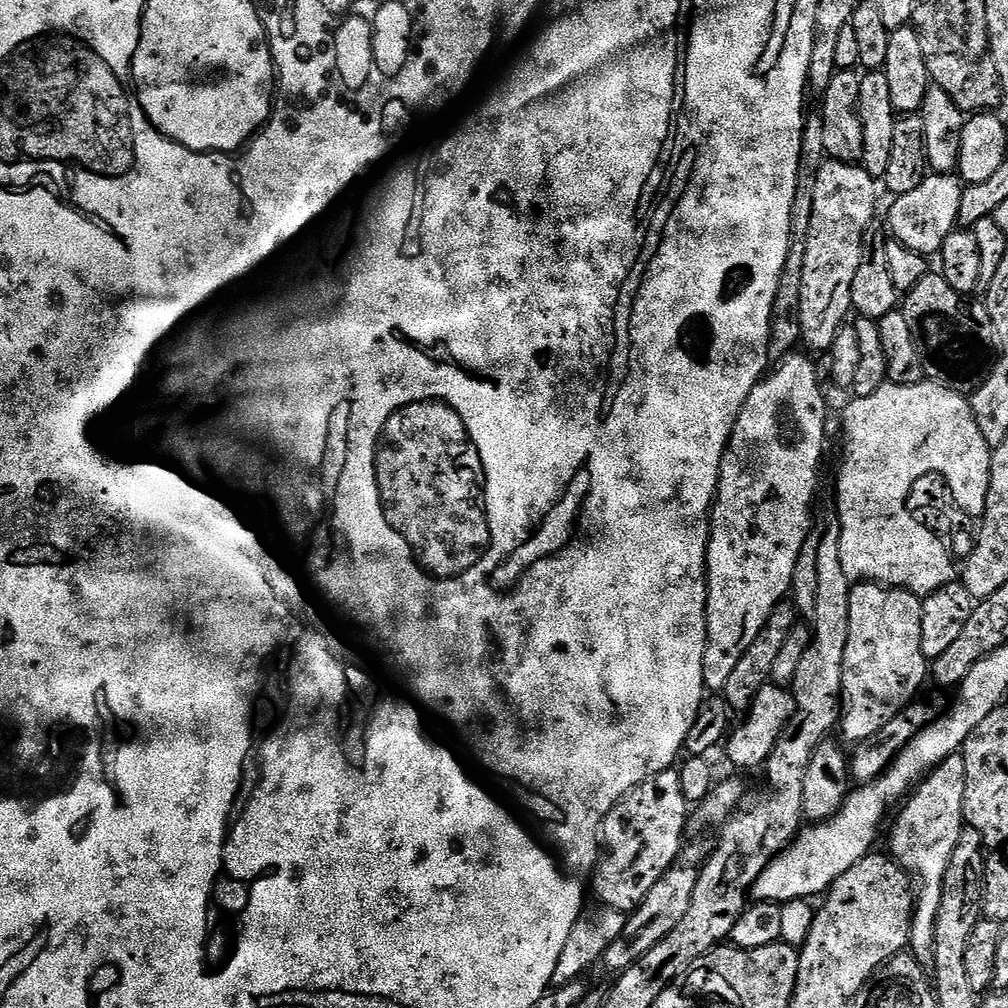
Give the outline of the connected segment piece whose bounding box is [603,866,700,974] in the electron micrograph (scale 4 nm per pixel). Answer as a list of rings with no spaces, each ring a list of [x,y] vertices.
[[[680,867],[669,868],[661,880],[654,882],[654,890],[650,890],[650,894],[646,894],[646,898],[636,907],[635,912],[625,919],[622,934],[608,947],[603,959],[612,974],[625,972],[630,966],[634,966],[634,962],[654,950],[654,946],[658,946],[658,942],[662,942],[662,938],[666,938],[666,934],[670,934],[670,930],[674,930],[674,926],[682,922],[682,918],[686,918],[686,910],[690,910],[690,901],[694,899],[694,886],[700,873],[695,867]]]

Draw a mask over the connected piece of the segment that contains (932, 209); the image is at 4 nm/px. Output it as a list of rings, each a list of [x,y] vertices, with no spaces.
[[[928,174],[910,194],[902,194],[895,197],[891,202],[892,209],[888,212],[888,224],[892,227],[891,235],[898,242],[902,242],[910,250],[921,252],[926,257],[939,253],[940,248],[946,242],[948,235],[957,227],[960,219],[960,207],[962,206],[962,194],[965,185],[962,183],[959,175],[956,174]]]

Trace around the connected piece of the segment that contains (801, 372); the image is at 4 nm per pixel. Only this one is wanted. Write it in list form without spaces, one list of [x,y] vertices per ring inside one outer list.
[[[789,354],[783,357],[777,363],[780,365],[777,366],[776,372],[775,368],[769,371],[752,391],[732,431],[732,441],[728,444],[728,451],[724,455],[724,462],[720,468],[720,486],[716,492],[716,502],[712,505],[708,537],[708,641],[704,659],[704,686],[712,694],[723,693],[734,670],[738,670],[738,662],[742,662],[742,654],[750,650],[750,646],[766,626],[772,611],[791,593],[798,558],[802,554],[804,543],[810,538],[808,527],[812,524],[812,503],[816,500],[816,487],[820,484],[820,463],[824,460],[824,439],[828,436],[828,404],[824,401],[825,389],[815,374],[813,361],[807,355],[804,355],[805,357],[800,355]]]

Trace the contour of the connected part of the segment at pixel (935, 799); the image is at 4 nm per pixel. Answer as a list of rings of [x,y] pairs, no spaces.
[[[957,754],[946,758],[936,768],[928,773],[926,779],[907,797],[904,810],[892,830],[891,855],[906,869],[914,874],[918,881],[916,898],[916,914],[912,918],[911,951],[917,960],[928,962],[933,959],[936,946],[936,923],[942,906],[944,879],[950,866],[950,858],[954,854],[954,846],[958,846],[958,838],[964,833],[966,821],[964,818],[964,799],[966,798],[966,762],[963,755]]]

